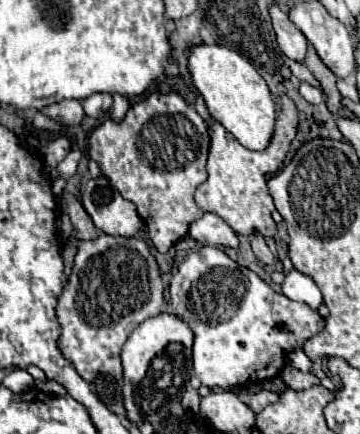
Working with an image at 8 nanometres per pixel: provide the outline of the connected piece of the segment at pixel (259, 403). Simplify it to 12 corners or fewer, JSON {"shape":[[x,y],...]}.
{"shape":[[272,391],[252,395],[248,407],[260,413],[266,405],[276,403],[278,395]]}

